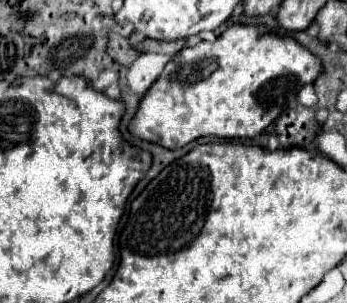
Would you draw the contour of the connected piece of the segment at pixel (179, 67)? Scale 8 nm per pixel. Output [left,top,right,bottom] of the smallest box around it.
[129,24,323,148]

